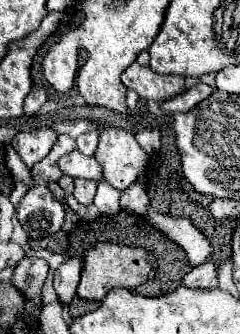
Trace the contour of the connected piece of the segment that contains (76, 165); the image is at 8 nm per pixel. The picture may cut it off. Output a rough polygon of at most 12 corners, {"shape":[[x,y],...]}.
{"shape":[[77,149],[59,159],[59,167],[69,177],[91,181],[101,179],[97,159]]}

